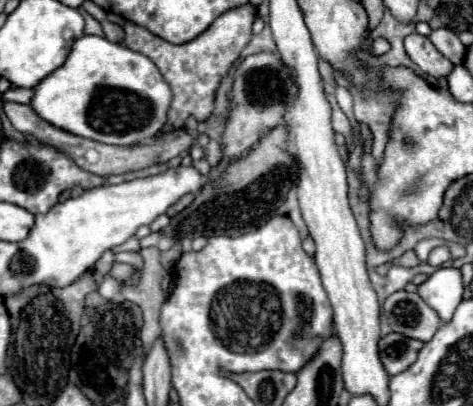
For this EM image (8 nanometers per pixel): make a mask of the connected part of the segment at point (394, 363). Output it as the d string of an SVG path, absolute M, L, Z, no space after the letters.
M387 334L379 340L379 358L385 370L393 376L407 370L415 360L423 342L403 338L403 334Z

